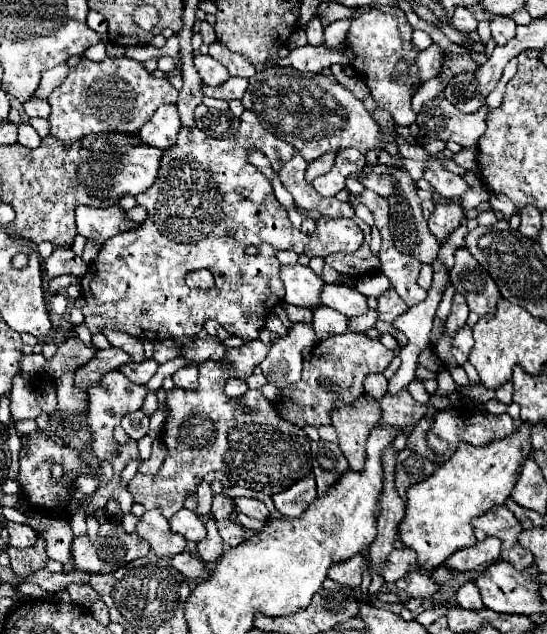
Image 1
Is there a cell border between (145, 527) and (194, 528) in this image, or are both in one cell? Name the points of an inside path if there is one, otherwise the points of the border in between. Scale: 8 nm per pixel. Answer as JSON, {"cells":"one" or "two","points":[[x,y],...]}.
{"cells":"two","points":[[169,520],[170,529],[174,533],[179,533],[180,535],[183,535],[190,542],[191,545]]}

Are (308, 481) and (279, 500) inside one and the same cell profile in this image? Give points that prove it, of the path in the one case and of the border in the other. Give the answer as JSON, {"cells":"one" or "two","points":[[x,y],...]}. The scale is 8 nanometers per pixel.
{"cells":"one","points":[[293,493]]}

